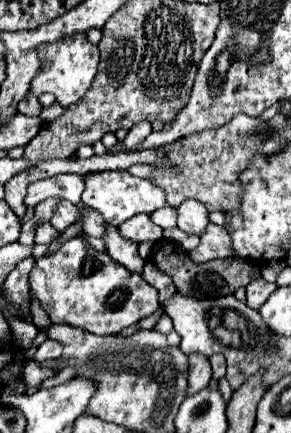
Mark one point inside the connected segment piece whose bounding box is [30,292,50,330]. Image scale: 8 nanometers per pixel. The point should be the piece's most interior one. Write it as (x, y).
(39, 318)

